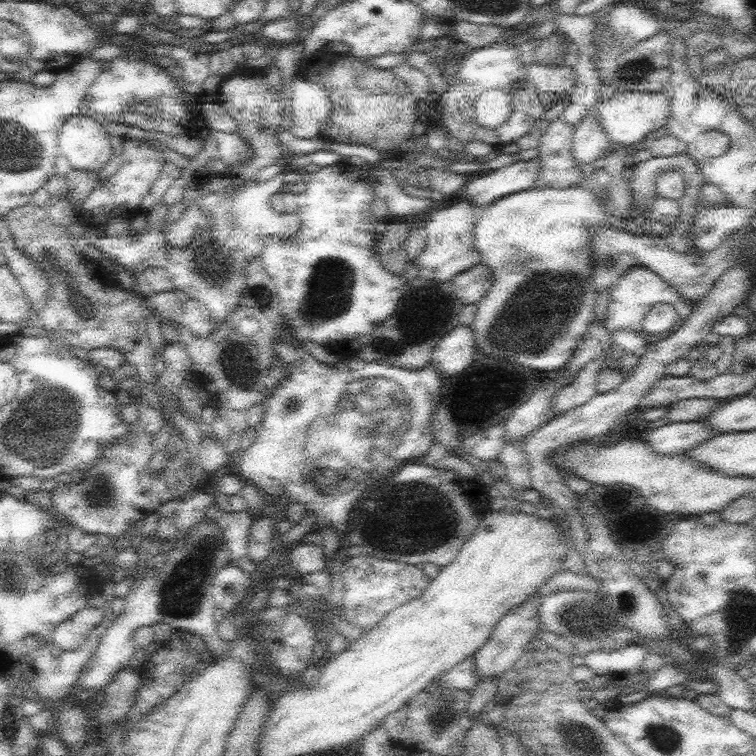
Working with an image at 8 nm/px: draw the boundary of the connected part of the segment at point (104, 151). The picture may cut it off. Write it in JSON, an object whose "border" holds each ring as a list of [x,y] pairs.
{"border":[[[71,116],[57,138],[57,154],[69,162],[71,170],[99,174],[109,164],[111,152],[109,136],[95,116]]]}

